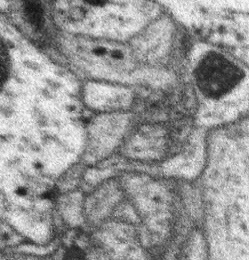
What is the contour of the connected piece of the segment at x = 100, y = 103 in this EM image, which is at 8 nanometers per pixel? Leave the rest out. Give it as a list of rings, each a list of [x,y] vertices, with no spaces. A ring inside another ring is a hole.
[[[86,79],[80,88],[86,107],[97,112],[129,110],[136,100],[136,88],[119,83]]]

